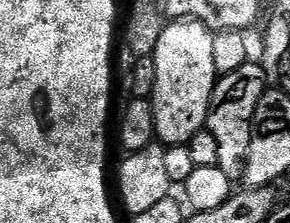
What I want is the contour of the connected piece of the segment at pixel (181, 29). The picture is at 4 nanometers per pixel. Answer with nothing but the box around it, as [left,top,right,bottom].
[150,18,218,147]

